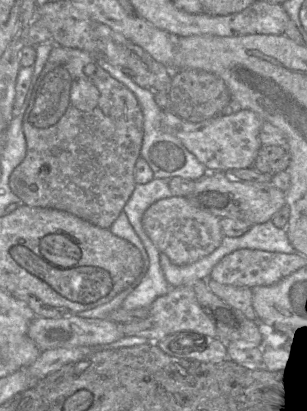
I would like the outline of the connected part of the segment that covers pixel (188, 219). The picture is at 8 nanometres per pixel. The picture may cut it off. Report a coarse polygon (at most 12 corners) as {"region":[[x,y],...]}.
{"region":[[187,197],[150,205],[142,226],[188,265],[216,250],[221,218]]}

